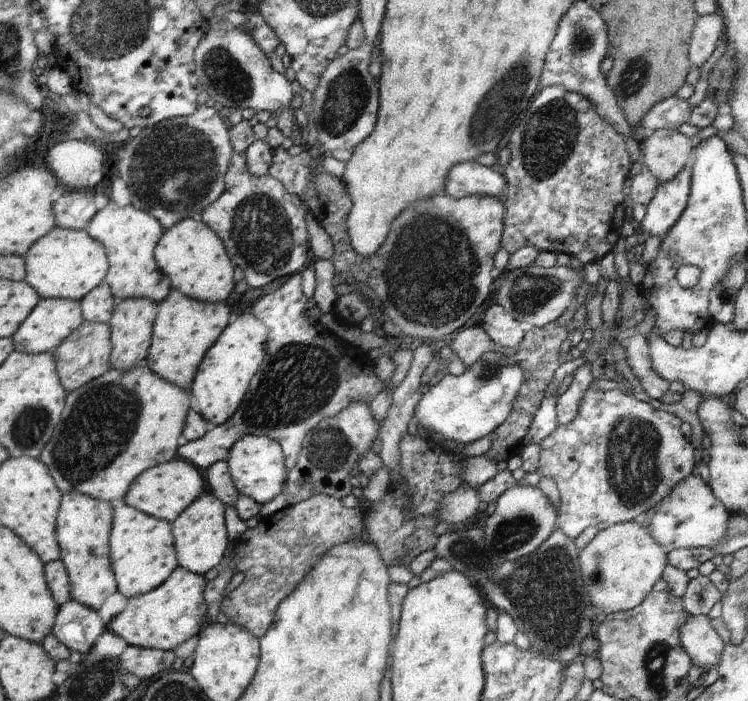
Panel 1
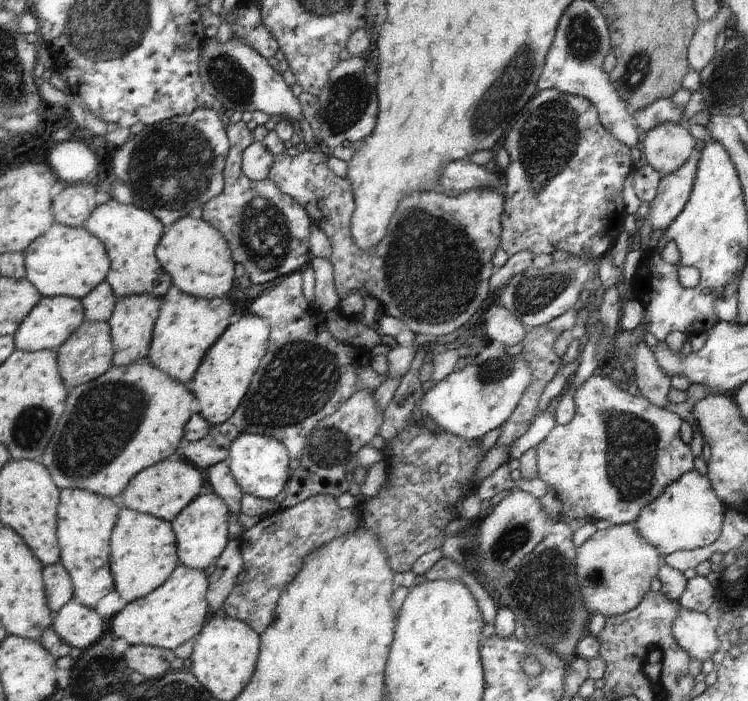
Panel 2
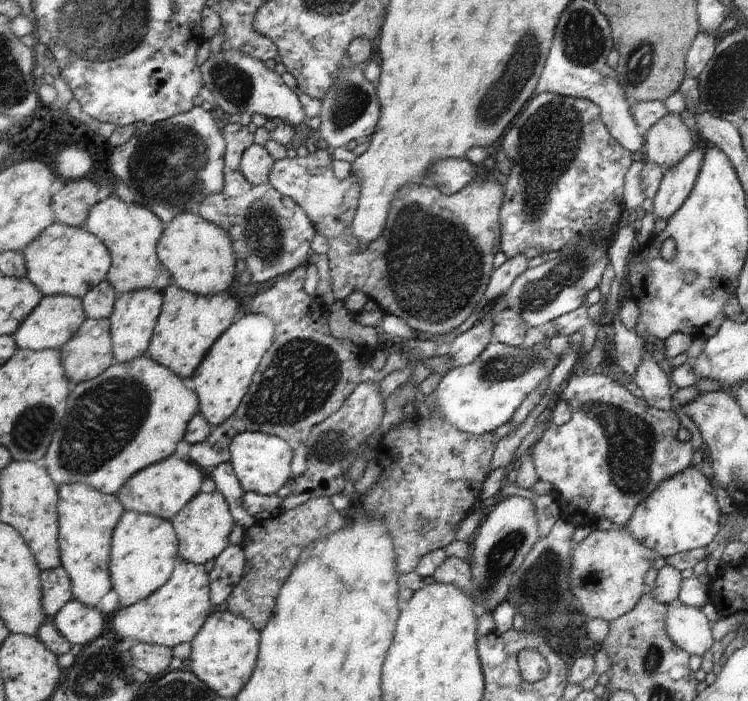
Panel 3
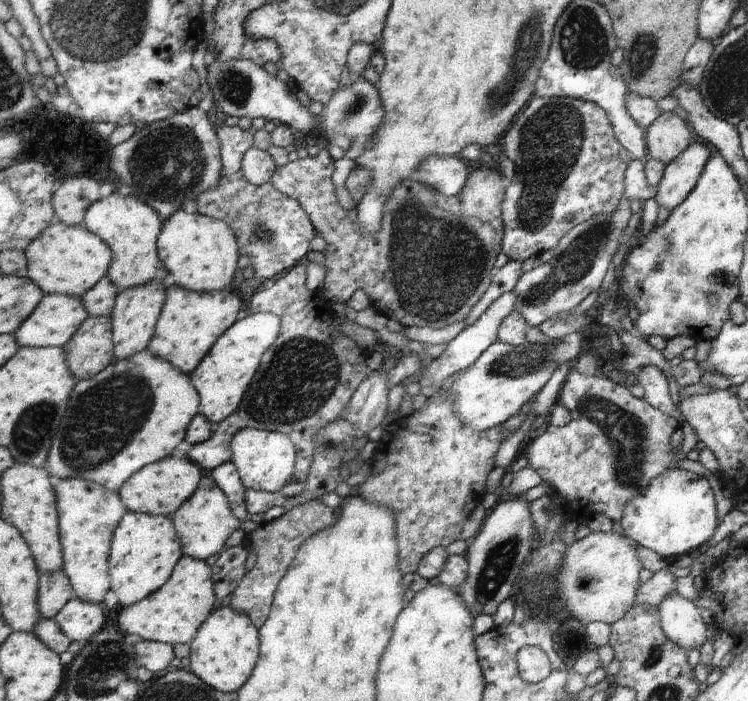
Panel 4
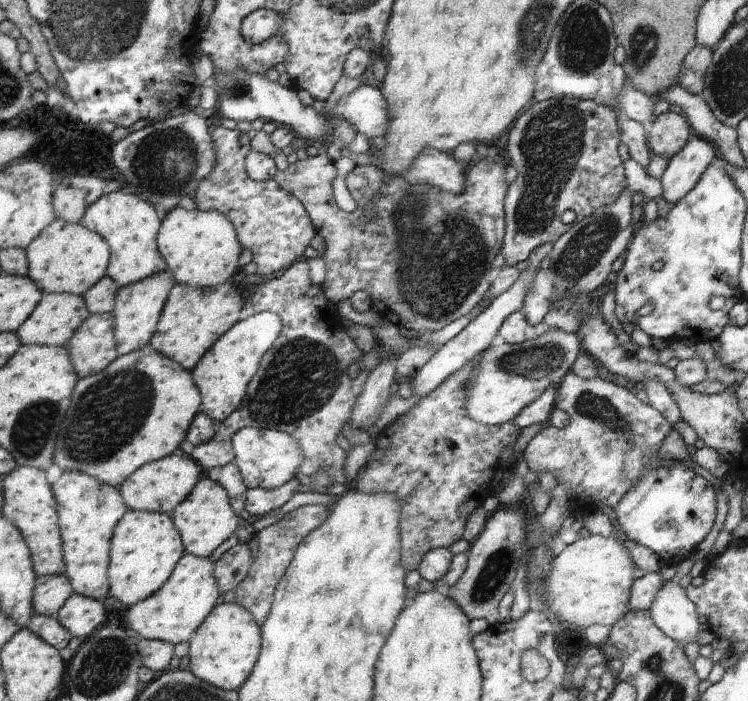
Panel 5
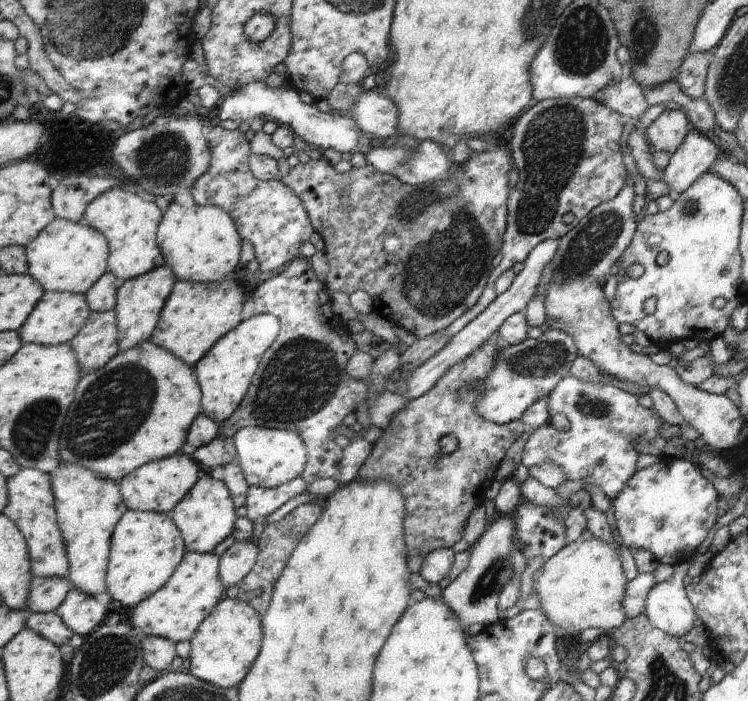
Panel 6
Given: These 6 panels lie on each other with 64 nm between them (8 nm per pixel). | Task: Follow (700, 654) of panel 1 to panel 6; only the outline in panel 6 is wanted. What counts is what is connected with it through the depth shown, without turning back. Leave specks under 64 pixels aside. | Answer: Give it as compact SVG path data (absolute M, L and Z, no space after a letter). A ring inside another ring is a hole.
M688 558L673 565L671 576L655 583L647 592L643 614L661 632L682 640L682 636L693 628L696 616L686 597L681 579L692 561Z

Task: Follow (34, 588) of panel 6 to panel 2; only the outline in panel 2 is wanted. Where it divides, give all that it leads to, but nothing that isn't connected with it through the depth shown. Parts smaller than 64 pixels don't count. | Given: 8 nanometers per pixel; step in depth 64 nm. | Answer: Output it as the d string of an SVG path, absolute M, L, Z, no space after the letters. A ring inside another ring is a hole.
M63 563L43 570L46 598L53 613L58 613L70 600L74 599L74 584L70 572Z

